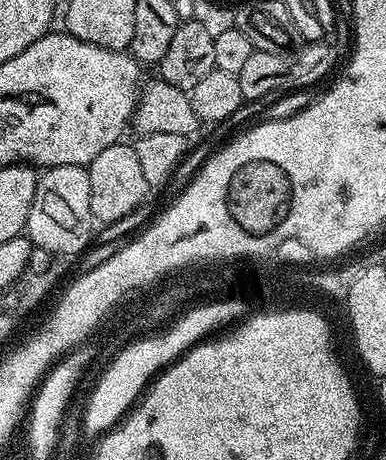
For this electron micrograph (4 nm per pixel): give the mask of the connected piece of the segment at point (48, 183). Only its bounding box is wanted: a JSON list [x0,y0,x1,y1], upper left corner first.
[26,167,94,255]

